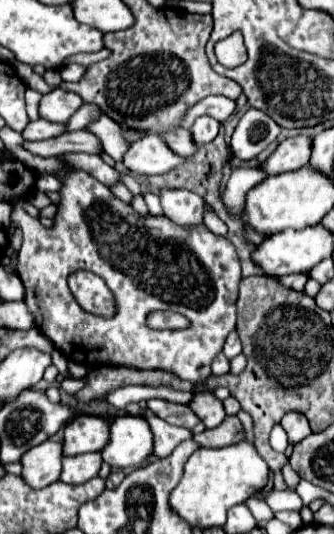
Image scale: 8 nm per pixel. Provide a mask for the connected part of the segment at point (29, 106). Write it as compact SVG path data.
M32 88L26 90L26 112L30 120L38 120L40 118L38 116L38 102L40 102L40 98L42 98L40 92L36 92Z

